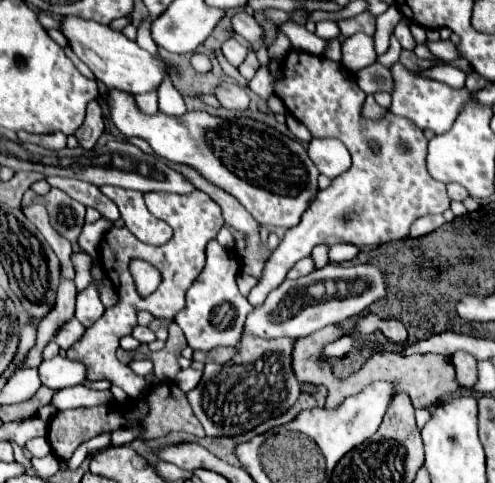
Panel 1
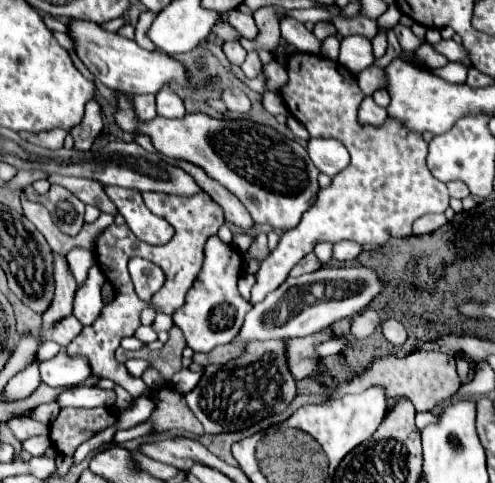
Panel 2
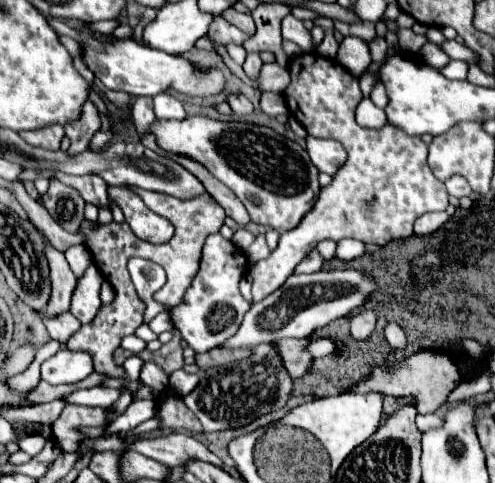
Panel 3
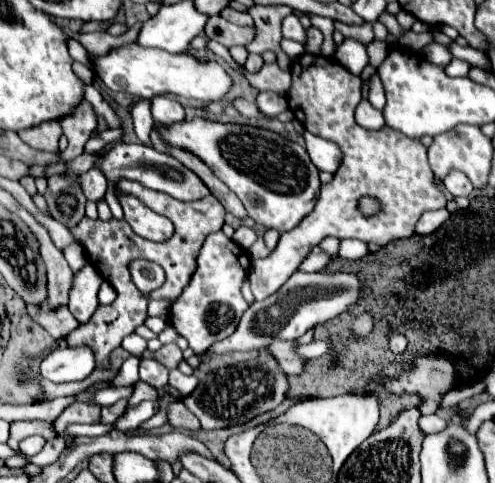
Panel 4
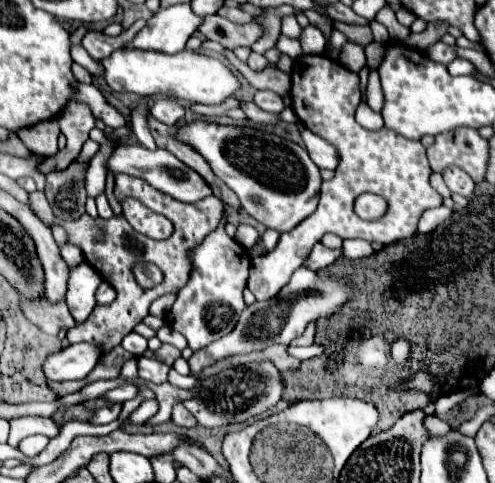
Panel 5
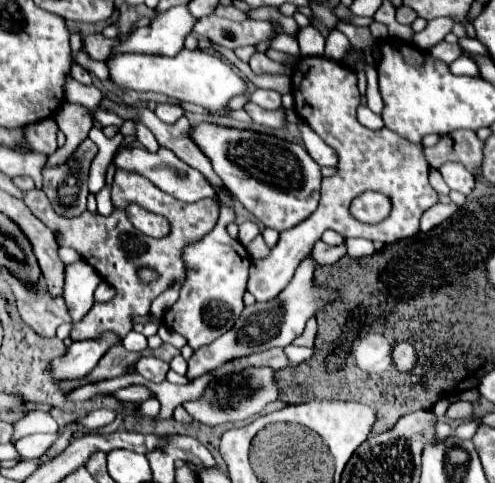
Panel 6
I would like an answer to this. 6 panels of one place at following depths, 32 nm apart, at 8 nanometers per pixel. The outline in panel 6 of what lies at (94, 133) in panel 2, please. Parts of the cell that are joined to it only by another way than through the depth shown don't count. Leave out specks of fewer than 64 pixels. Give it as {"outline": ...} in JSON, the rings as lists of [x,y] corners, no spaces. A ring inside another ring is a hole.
{"outline":[[[66,102],[64,108],[60,108],[60,112],[54,116],[54,120],[58,122],[60,130],[68,136],[68,140],[66,140],[66,144],[62,148],[58,148],[48,158],[44,168],[56,166],[56,164],[64,164],[76,152],[78,144],[82,144],[82,140],[88,138],[88,132],[94,126],[94,118],[92,118],[90,110],[86,106],[72,104],[72,102]]]}

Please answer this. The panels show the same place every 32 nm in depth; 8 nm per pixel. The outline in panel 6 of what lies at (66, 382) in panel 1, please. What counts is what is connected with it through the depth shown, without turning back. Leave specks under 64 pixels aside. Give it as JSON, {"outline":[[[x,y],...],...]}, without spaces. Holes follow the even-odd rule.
{"outline":[[[102,336],[100,340],[74,342],[68,350],[50,360],[50,374],[54,380],[80,380],[98,364],[108,348],[118,344],[118,336]]]}

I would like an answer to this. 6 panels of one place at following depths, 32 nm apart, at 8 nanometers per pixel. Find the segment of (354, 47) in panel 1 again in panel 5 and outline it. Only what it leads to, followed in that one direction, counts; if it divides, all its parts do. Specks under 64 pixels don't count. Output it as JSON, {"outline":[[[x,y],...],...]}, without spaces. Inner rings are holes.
{"outline":[[[346,42],[338,54],[338,62],[344,64],[348,70],[354,70],[354,72],[360,72],[364,66],[366,66],[366,54],[364,54],[364,48],[356,42]]]}

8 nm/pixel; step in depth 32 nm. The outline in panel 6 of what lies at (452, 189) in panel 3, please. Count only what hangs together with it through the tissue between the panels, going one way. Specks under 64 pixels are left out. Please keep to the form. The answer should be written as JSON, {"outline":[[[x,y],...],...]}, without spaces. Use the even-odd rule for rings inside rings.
{"outline":[[[444,164],[444,168],[440,168],[440,174],[444,176],[444,182],[450,186],[450,190],[458,190],[464,196],[474,190],[476,180],[462,164]]]}

